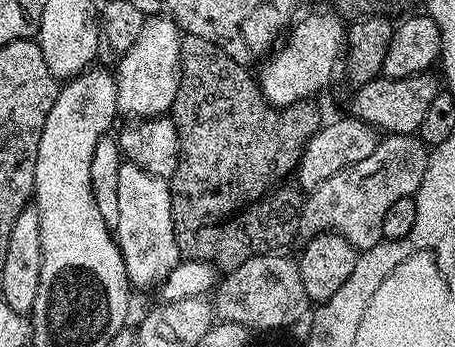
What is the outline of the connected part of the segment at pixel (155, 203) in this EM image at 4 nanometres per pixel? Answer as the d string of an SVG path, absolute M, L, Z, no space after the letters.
M123 161L120 177L116 184L116 194L120 205L120 221L112 228L120 253L124 257L124 269L135 288L157 288L176 269L180 252L174 232L174 214L170 200L170 184L156 177L140 165Z

